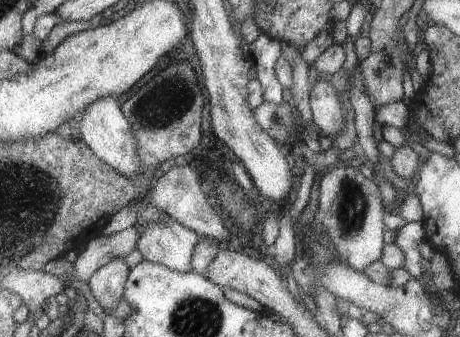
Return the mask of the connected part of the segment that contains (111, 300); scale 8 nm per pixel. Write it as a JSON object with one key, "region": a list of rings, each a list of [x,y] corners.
{"region":[[[115,258],[111,264],[103,266],[97,274],[93,274],[93,278],[89,280],[91,294],[103,310],[117,310],[121,298],[125,298],[129,276],[131,266],[127,266],[123,258]]]}

